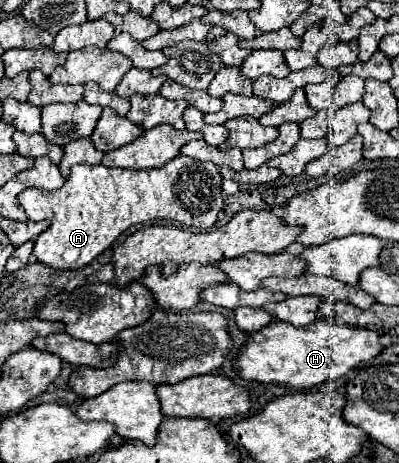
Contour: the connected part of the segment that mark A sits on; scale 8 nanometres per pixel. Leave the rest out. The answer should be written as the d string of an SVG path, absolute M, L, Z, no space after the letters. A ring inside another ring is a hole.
M179 154L165 166L151 170L79 164L71 168L69 178L59 190L23 190L19 194L19 204L25 208L31 222L51 222L51 226L37 236L33 256L49 268L69 270L85 268L105 248L109 248L121 232L135 224L177 220L185 226L195 226L201 230L211 228L217 222L217 214L223 210L223 192L221 174L213 162L197 162Z

